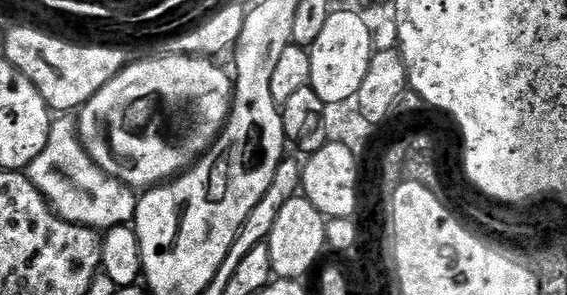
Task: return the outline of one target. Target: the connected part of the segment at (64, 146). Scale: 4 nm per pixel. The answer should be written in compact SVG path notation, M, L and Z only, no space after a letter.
M70 115L57 116L42 154L28 165L28 178L66 222L91 225L97 231L107 231L136 220L137 190L104 173L88 157L78 140L78 123Z

